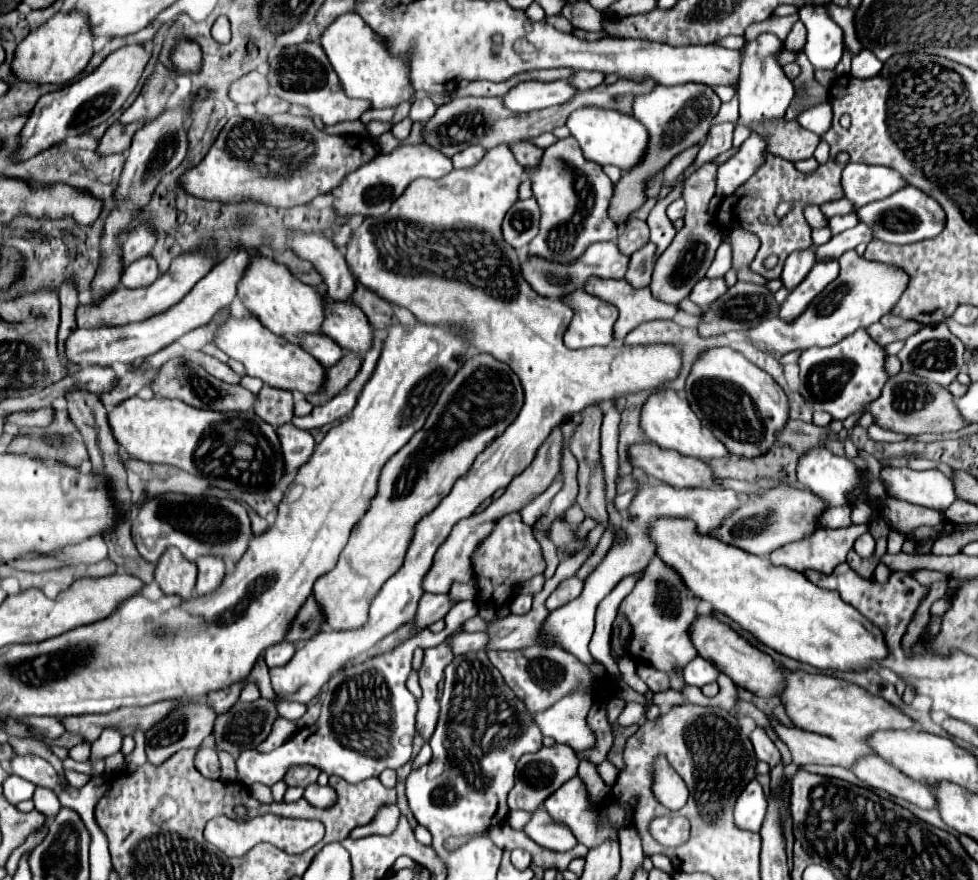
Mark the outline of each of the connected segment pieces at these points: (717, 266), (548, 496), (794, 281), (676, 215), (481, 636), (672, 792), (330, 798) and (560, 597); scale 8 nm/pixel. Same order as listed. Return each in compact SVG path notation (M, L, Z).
M721 243L721 247L717 249L717 255L715 255L715 261L709 267L705 277L711 277L711 279L723 277L729 269L731 269L731 247L729 247L729 243Z
M555 483L555 485L551 485L543 495L539 495L537 499L533 499L527 507L523 507L523 509L521 509L521 517L523 517L523 521L525 521L527 525L533 525L533 523L537 521L537 517L543 515L543 513L547 511L547 507L549 507L553 495L555 495L559 489L561 489L561 485Z
M811 247L809 249L803 249L803 251L795 251L787 257L787 263L783 267L783 273L781 273L781 279L783 279L783 285L787 289L793 289L797 287L805 275L811 271L811 267L815 265L815 255L811 253Z
M677 199L677 201L673 201L673 203L667 207L667 217L669 217L671 221L681 219L683 215L685 215L685 201L683 201L683 199Z
M459 633L451 639L451 647L455 655L469 653L469 651L483 651L487 647L487 635L485 633Z
M659 757L655 761L655 783L653 783L653 791L657 795L657 799L667 807L667 809L681 809L687 799L689 799L689 789L685 785L685 781L669 767L665 757Z
M311 783L307 789L305 789L305 795L307 801L313 805L313 807L319 807L319 809L329 809L331 805L335 805L335 789L325 785L321 787L319 783Z
M577 575L569 577L567 581L561 581L561 583L557 585L557 589L549 595L549 599L547 599L547 609L553 611L553 609L557 609L557 607L563 607L565 603L573 601L575 597L579 597L581 591L583 591L583 581L581 581Z

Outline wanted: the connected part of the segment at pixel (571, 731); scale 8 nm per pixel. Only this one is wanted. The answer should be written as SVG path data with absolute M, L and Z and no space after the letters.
M577 685L551 709L535 713L533 717L545 737L553 737L557 743L571 745L579 753L595 745L595 737L587 725L587 713L595 701L597 697L591 697L583 685Z

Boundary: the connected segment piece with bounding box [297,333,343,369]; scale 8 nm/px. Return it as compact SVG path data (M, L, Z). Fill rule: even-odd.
M311 333L311 337L297 337L297 339L299 345L327 369L333 367L343 357L343 349L323 333Z

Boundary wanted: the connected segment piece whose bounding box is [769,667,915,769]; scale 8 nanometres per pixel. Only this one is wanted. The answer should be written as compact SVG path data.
M783 667L783 673L787 673L787 689L783 689L783 697L779 699L785 707L787 717L797 727L787 727L779 723L775 717L769 717L769 723L777 737L789 747L793 757L791 765L797 769L807 763L839 767L845 765L849 769L861 755L873 753L865 743L867 735L871 735L877 729L911 729L915 725L907 715L903 715L885 699L875 697L863 687L849 683L845 679L837 679L823 673L813 675L805 671L789 671L787 667Z

